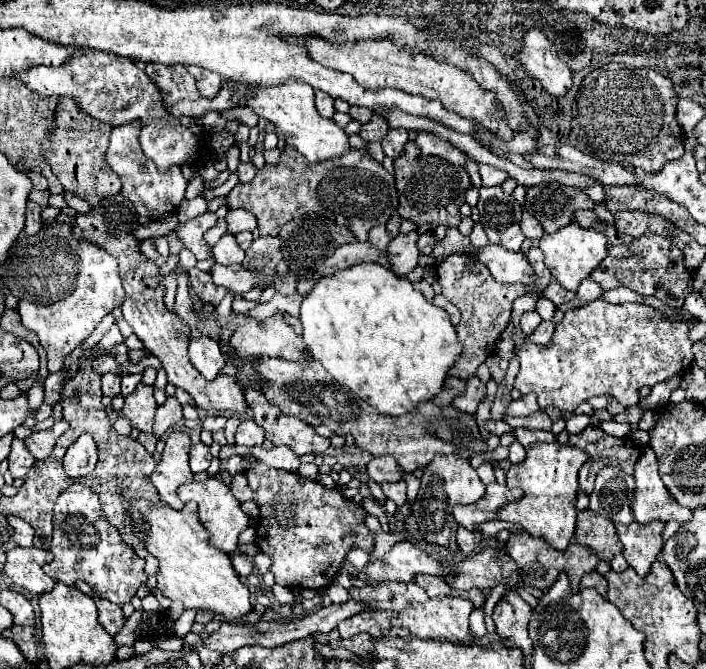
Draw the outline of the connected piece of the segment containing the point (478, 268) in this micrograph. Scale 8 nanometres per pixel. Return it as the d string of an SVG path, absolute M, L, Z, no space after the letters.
M470 254L446 256L436 266L436 278L438 278L438 284L442 286L442 294L452 304L456 304L462 312L462 320L456 326L456 332L458 332L458 338L460 338L464 350L462 350L460 360L450 370L450 374L466 380L470 376L476 376L478 366L484 364L486 358L494 352L496 340L500 338L500 334L504 332L504 328L510 322L512 302L518 296L524 296L528 292L528 288L524 284L500 284L500 282L496 282L490 276L490 270L486 266L478 264L478 260L474 260Z

